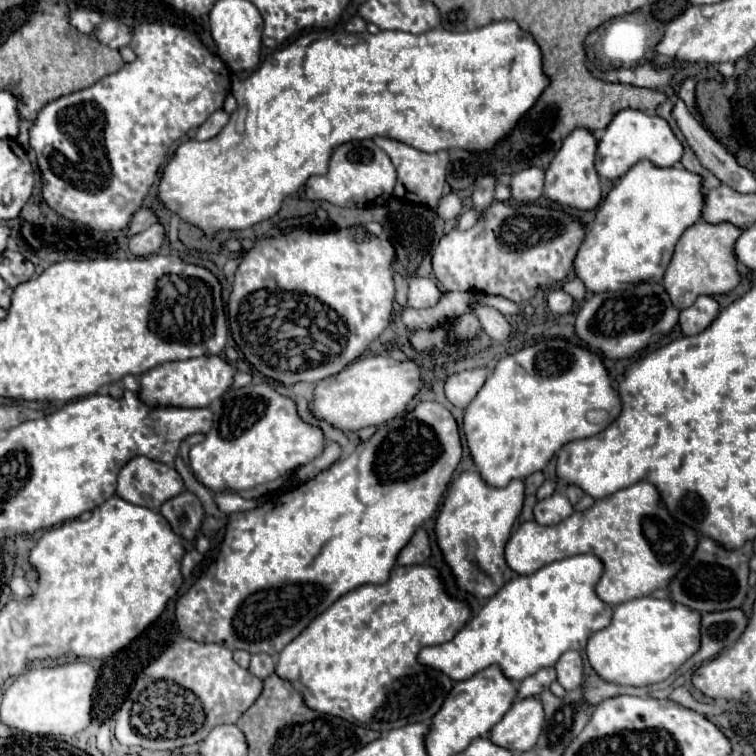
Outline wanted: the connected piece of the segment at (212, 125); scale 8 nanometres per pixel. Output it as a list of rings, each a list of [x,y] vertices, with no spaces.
[[[221,109],[221,111],[215,111],[215,113],[197,129],[195,139],[197,139],[197,141],[207,141],[207,139],[215,137],[215,135],[225,127],[227,121],[229,121],[229,115],[227,115],[223,109]]]

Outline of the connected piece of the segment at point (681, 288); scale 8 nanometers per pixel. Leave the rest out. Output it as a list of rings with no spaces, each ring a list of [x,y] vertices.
[[[697,221],[681,235],[675,247],[675,257],[671,259],[671,265],[667,267],[667,273],[663,277],[665,289],[677,309],[691,307],[699,295],[729,293],[739,285],[741,273],[737,269],[735,243],[741,233],[743,233],[741,227],[727,221],[723,223]]]

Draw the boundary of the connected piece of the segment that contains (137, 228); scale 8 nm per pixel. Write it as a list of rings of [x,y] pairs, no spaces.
[[[141,207],[141,209],[133,215],[133,219],[131,219],[131,223],[129,223],[129,235],[141,233],[141,231],[147,229],[149,225],[153,225],[155,221],[157,221],[157,215],[155,215],[149,207]]]

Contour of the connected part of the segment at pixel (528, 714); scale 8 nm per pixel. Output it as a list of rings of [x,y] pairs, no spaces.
[[[537,697],[515,701],[505,717],[491,729],[489,737],[493,743],[511,751],[529,751],[543,731],[545,711]]]

